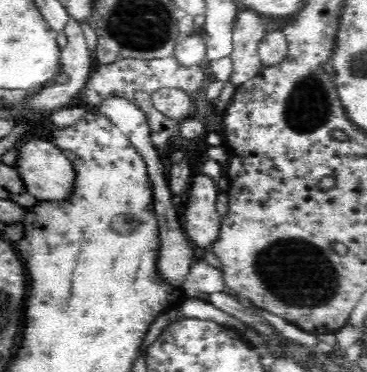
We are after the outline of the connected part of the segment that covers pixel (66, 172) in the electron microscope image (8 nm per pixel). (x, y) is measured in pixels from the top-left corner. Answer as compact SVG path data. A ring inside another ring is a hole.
M31 139L15 148L18 149L18 162L14 168L28 193L39 201L70 198L70 194L75 190L74 169L66 154L54 146L50 139Z

